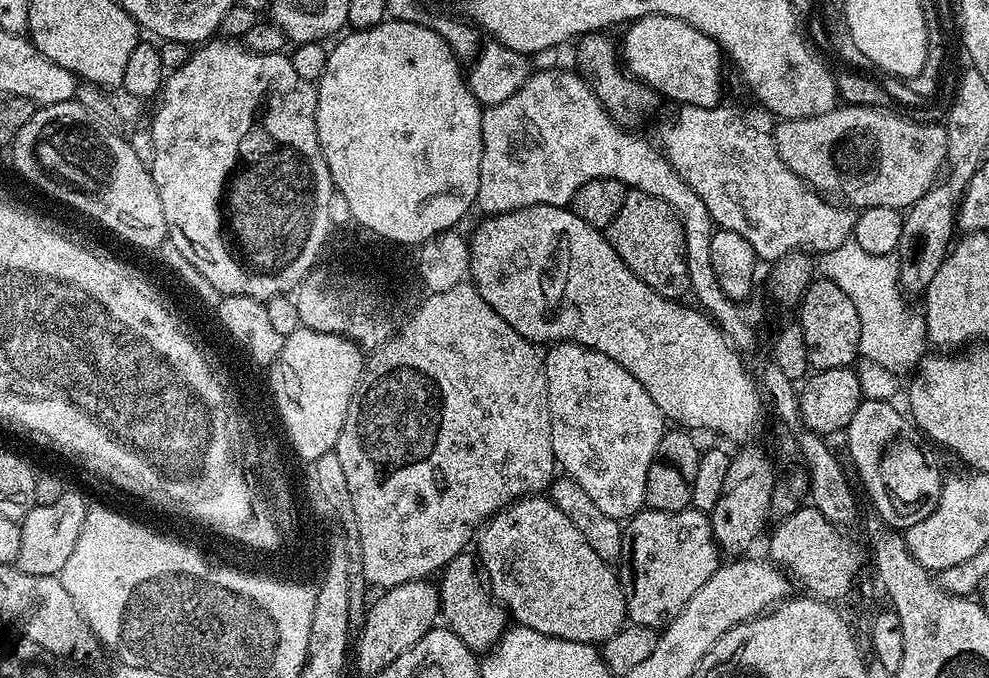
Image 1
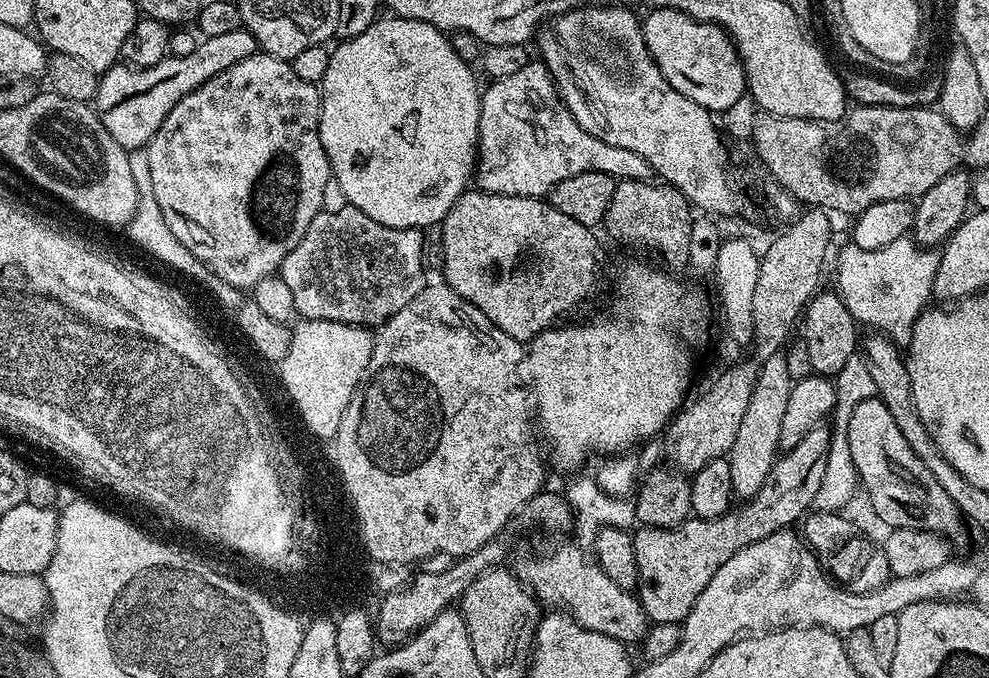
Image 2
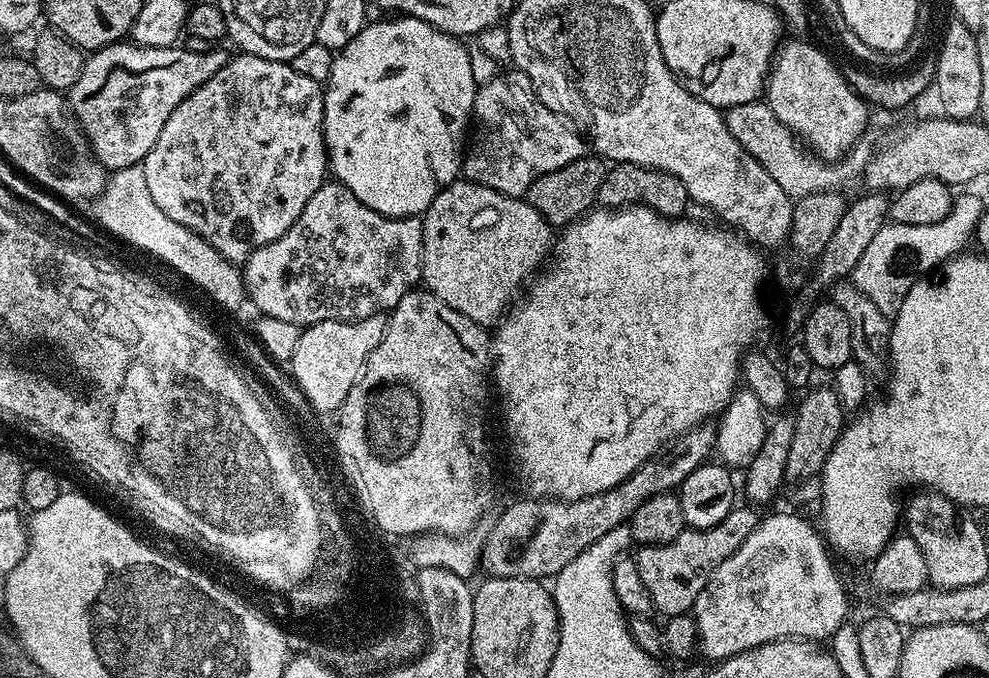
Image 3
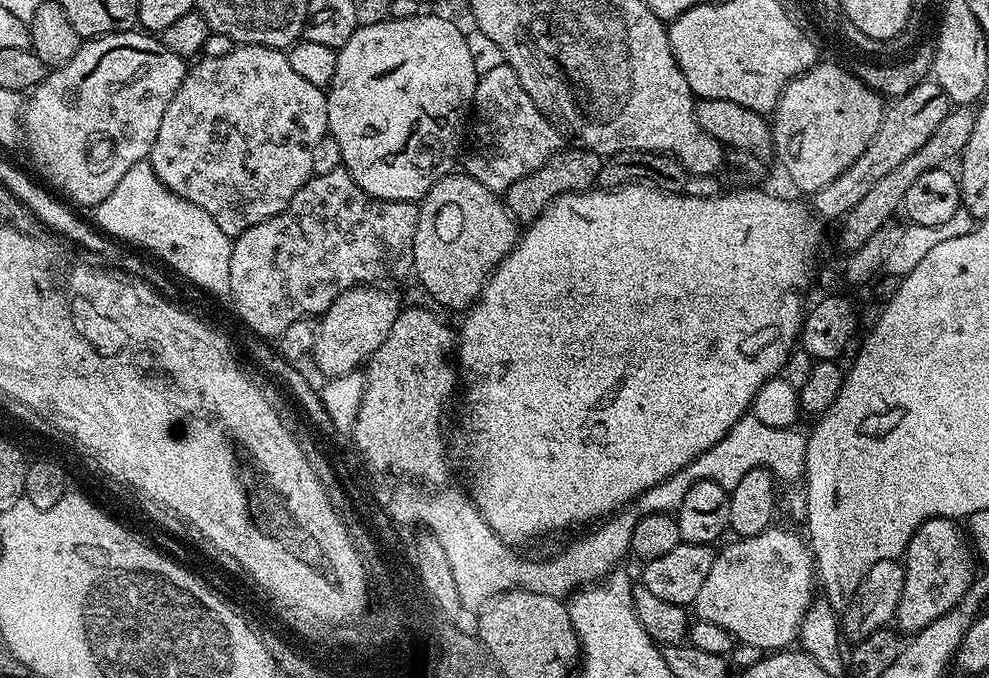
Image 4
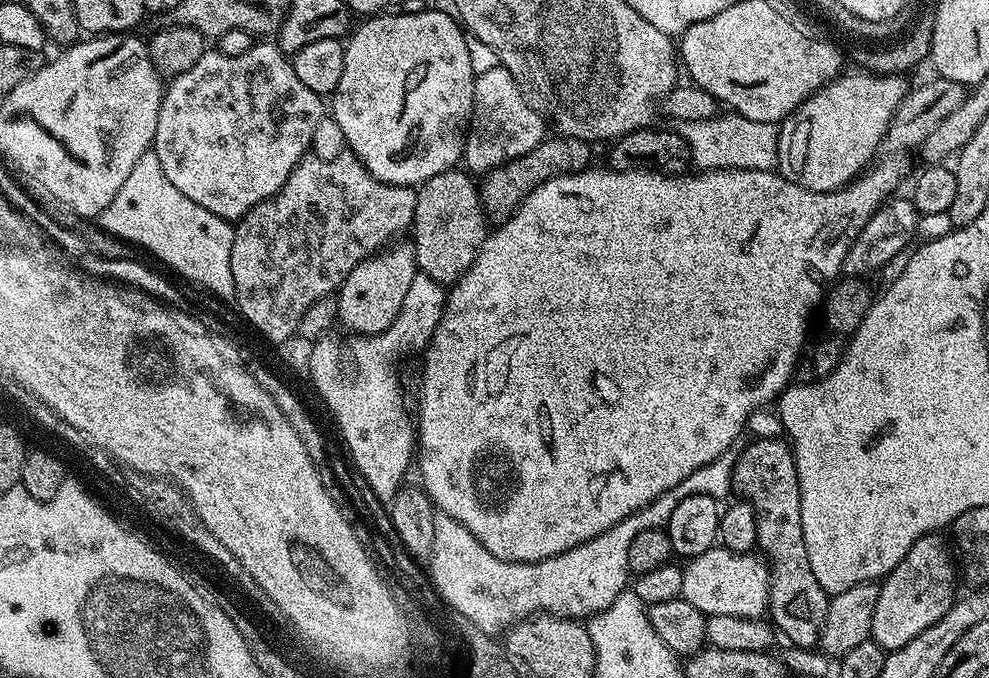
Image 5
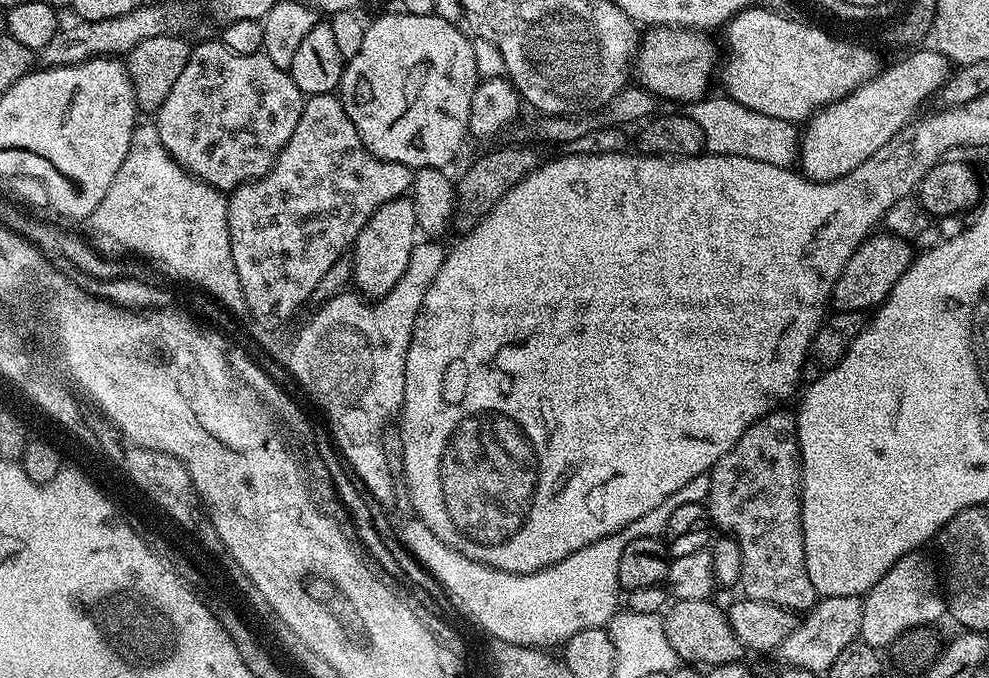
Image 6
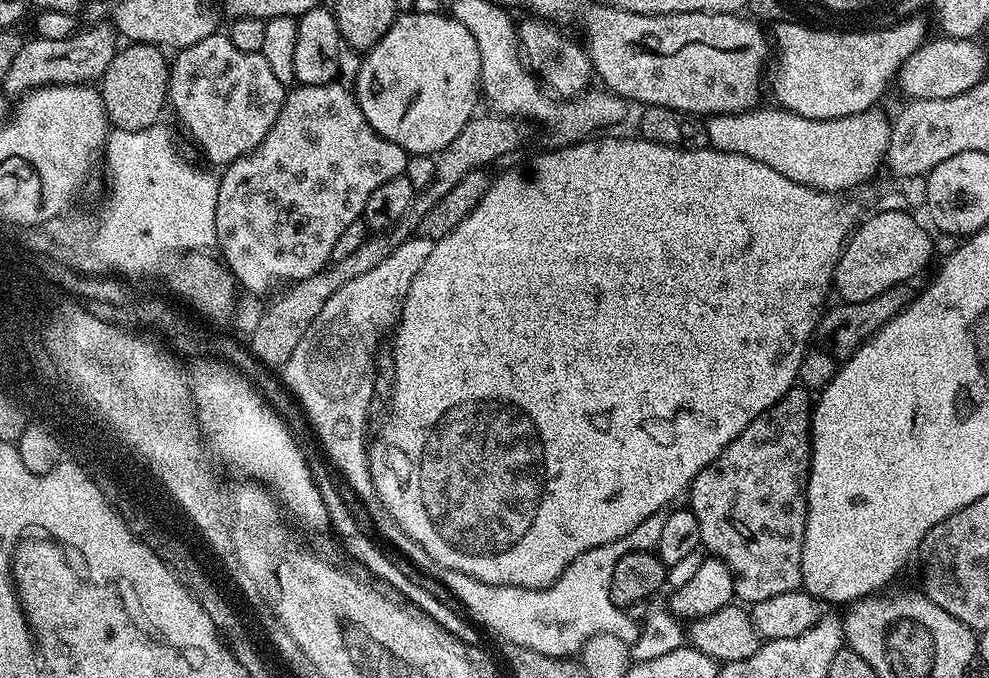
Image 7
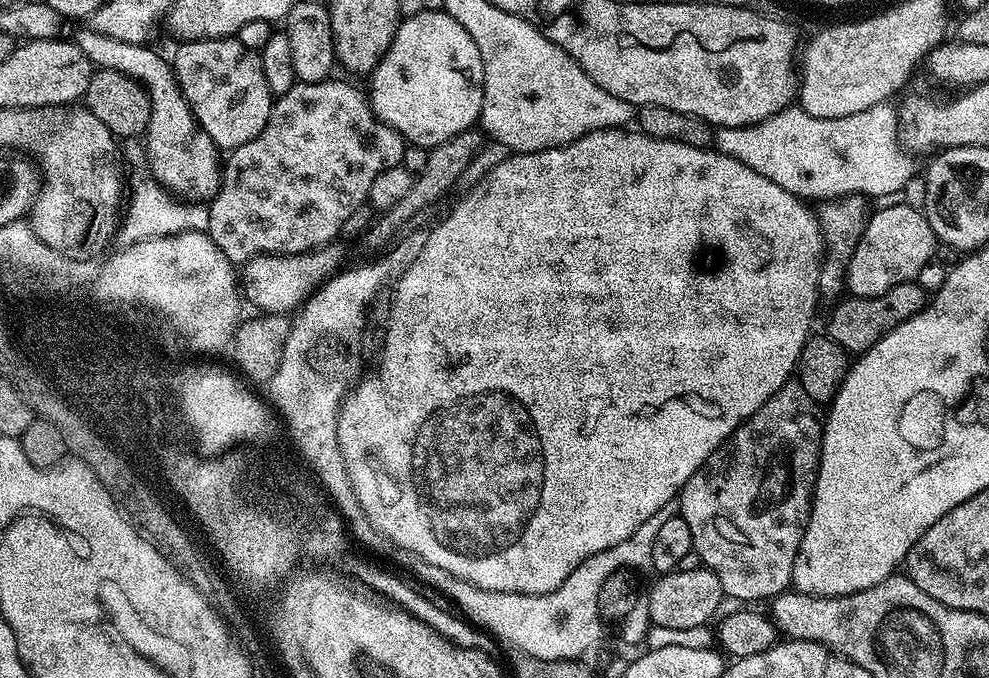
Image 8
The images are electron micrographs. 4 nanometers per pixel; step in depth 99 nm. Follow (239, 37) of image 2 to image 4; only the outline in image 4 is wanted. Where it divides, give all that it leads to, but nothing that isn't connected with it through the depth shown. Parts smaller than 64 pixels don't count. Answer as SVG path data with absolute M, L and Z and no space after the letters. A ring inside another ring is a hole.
M143 30L85 39L70 62L53 67L43 82L31 89L23 105L22 136L28 139L33 162L54 187L61 188L73 205L101 204L134 162L151 157L158 126L162 126L162 114L166 114L166 106L170 106L174 94L178 94L185 71L185 57L166 50L162 41Z

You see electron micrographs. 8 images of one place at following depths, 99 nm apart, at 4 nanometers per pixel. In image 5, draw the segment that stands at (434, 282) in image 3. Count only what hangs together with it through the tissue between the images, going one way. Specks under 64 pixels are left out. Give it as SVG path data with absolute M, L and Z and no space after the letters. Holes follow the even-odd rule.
M459 171L436 172L424 185L419 185L410 229L410 240L416 249L417 269L443 286L451 286L463 276L490 235L490 221L484 214L477 181L467 171Z

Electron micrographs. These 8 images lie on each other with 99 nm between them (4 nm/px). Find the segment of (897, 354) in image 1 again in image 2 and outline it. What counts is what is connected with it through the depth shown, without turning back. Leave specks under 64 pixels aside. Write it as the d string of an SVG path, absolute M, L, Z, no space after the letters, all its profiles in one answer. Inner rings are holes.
M907 236L890 242L876 251L864 251L857 244L845 243L836 264L836 286L843 302L850 310L853 318L861 325L868 325L873 331L887 336L897 344L906 344L912 338L913 327L917 318L925 311L928 298L933 295L932 284L937 274L939 253L932 248L927 248L916 243L913 237Z

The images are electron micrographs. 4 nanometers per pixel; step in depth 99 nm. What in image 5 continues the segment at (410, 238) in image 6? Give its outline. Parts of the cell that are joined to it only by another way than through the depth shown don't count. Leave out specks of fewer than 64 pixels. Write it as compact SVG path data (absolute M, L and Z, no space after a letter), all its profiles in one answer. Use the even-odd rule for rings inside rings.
M396 242L385 247L374 256L367 256L361 264L354 266L340 284L336 305L338 320L345 324L349 333L357 336L374 335L385 331L399 316L406 294L418 273L416 249L411 243Z

